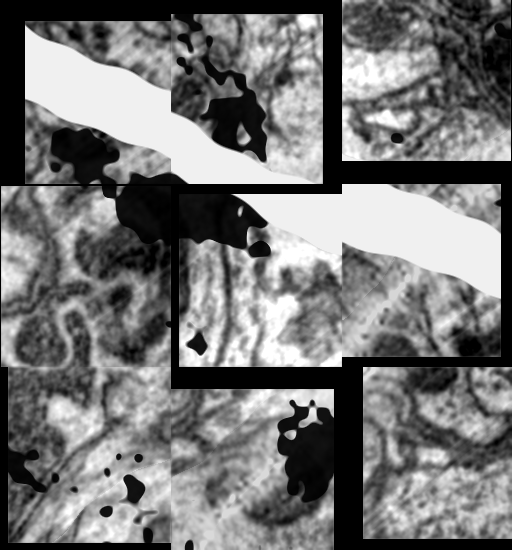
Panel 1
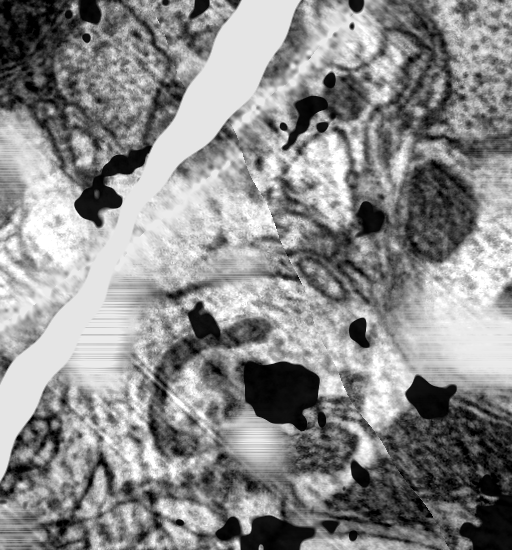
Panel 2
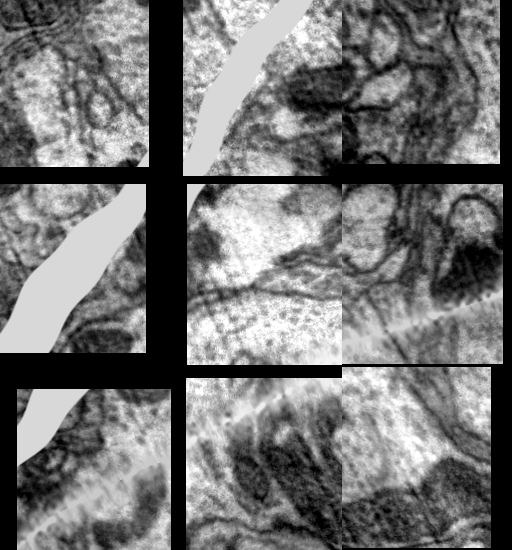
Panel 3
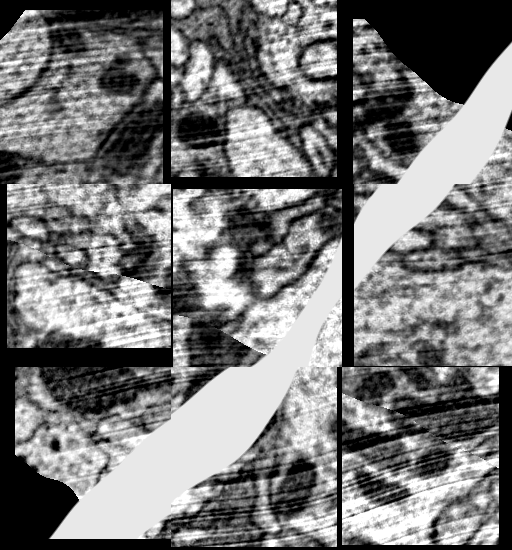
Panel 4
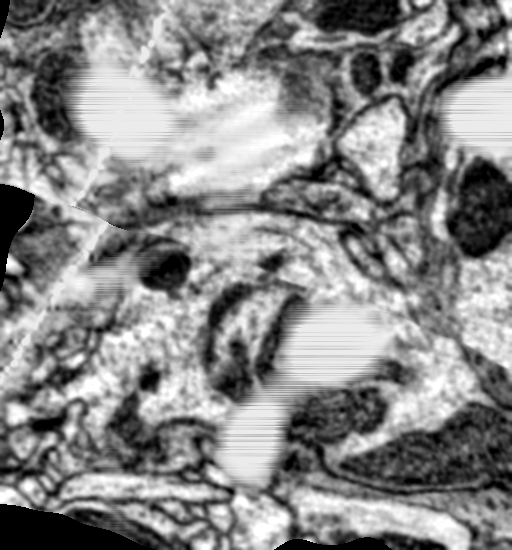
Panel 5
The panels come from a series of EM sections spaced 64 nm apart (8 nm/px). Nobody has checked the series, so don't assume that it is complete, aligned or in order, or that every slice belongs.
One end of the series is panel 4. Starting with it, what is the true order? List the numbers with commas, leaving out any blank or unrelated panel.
4, 3, 5, 2, 1

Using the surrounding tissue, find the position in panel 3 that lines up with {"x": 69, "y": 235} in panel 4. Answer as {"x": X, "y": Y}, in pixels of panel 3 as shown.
{"x": 114, "y": 92}

